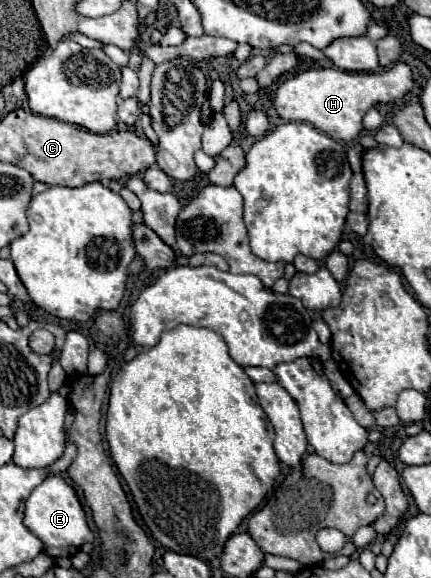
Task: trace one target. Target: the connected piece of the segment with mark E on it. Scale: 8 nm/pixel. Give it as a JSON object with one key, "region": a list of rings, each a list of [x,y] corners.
{"region":[[[58,474],[46,476],[44,482],[32,490],[32,494],[26,500],[24,524],[42,540],[44,554],[52,558],[56,556],[70,558],[80,550],[82,544],[96,540],[96,532],[88,524],[88,516],[76,490]]]}

